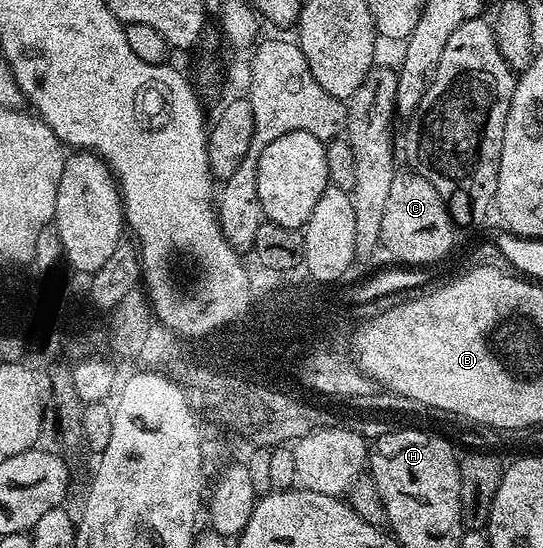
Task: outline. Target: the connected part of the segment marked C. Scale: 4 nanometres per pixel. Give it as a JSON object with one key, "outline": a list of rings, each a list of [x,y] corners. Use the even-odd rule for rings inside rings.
{"outline":[[[411,170],[397,171],[394,182],[390,182],[390,194],[386,198],[386,210],[382,210],[380,242],[383,251],[388,251],[396,259],[394,261],[404,266],[432,264],[435,260],[442,259],[451,250],[452,231],[454,231],[452,215],[448,213],[448,208],[438,194],[438,190],[434,190],[434,186],[430,186],[430,182],[426,182],[426,178],[422,178],[417,172]]]}

